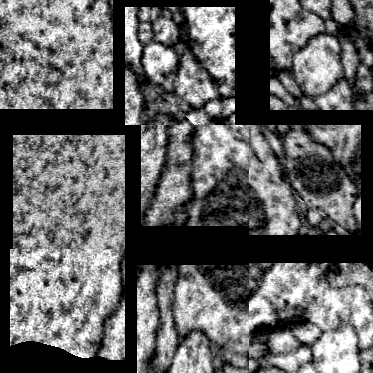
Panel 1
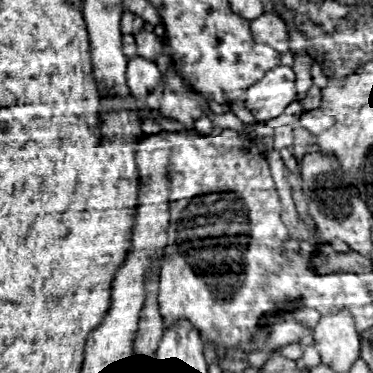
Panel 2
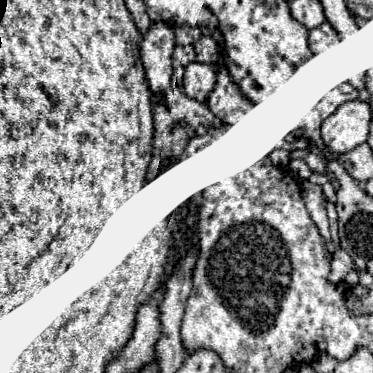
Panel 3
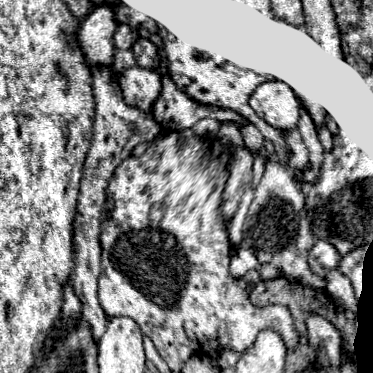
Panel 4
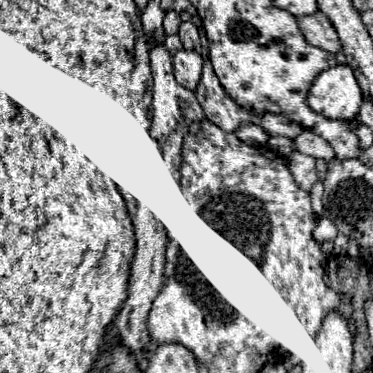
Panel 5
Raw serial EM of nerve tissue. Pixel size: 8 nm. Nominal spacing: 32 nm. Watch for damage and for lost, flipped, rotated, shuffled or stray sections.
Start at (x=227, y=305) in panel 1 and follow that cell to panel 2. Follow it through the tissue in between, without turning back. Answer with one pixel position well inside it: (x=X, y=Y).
(x=218, y=254)

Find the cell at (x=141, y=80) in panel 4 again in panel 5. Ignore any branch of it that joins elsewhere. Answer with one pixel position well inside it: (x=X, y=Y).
(x=186, y=69)

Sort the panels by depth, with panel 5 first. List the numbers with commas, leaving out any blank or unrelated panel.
5, 4, 3, 1, 2

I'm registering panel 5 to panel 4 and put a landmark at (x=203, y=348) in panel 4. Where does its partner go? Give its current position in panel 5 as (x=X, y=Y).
(x=266, y=357)

